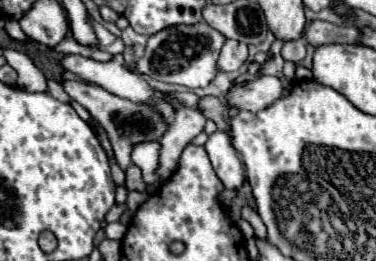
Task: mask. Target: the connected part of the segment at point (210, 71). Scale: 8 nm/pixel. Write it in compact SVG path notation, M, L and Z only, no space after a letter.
M203 21L197 25L167 27L151 35L145 47L145 55L135 65L127 65L127 67L131 71L137 71L137 75L149 75L163 83L177 83L189 89L197 89L197 87L205 87L217 75L217 57L223 43L225 37Z

